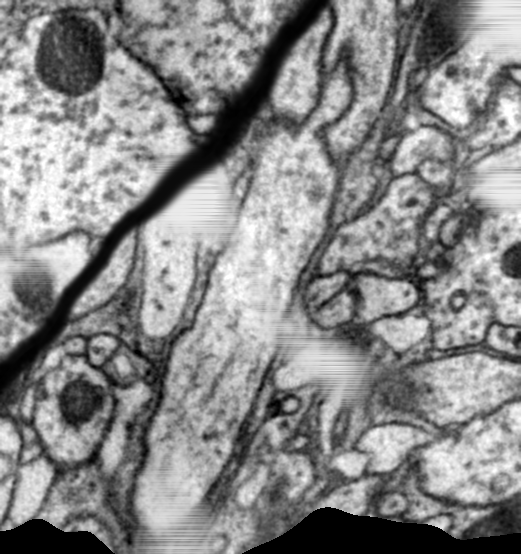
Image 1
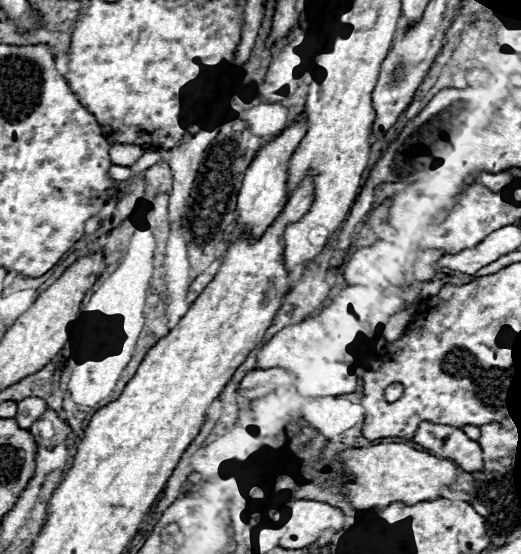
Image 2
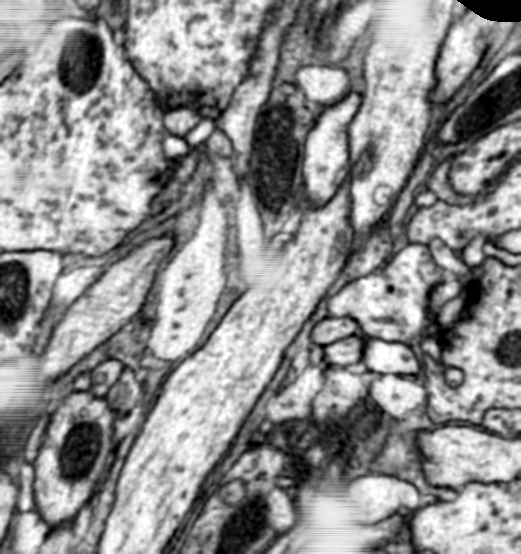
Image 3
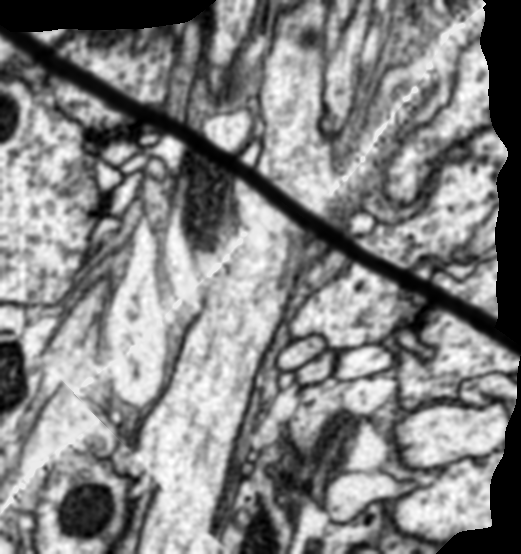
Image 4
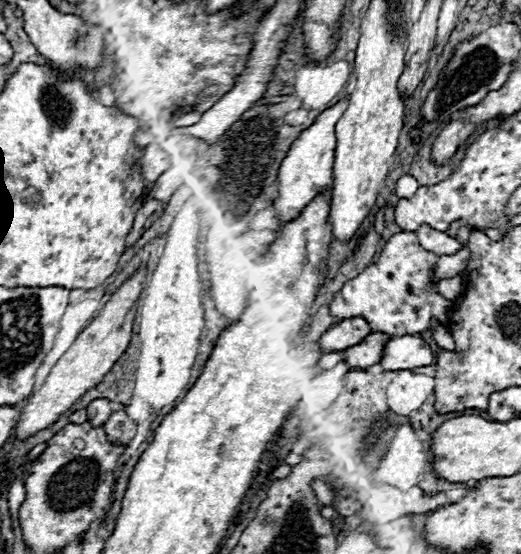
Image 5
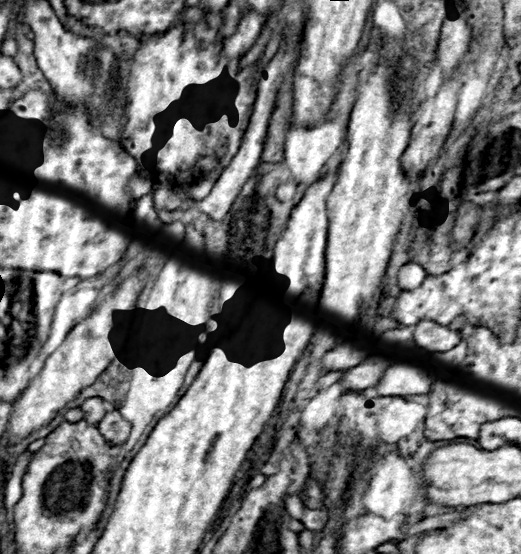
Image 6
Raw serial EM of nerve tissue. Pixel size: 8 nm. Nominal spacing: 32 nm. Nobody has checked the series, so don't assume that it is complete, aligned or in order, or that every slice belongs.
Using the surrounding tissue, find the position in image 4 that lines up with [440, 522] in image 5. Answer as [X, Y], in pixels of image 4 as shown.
[417, 505]

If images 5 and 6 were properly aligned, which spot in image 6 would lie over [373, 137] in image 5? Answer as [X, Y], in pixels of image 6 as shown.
[371, 216]

